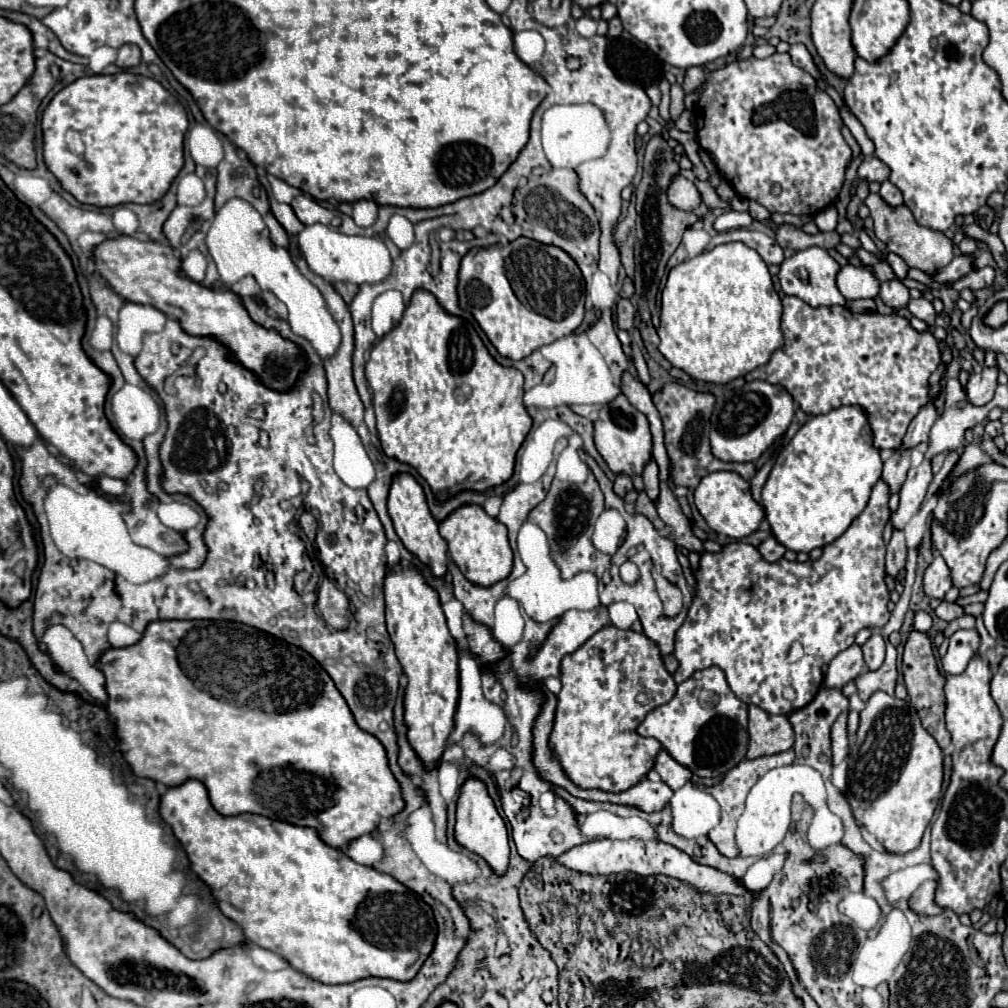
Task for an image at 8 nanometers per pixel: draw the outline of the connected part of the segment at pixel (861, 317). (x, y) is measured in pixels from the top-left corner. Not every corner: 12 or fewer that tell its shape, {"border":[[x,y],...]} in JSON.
{"border":[[783,297],[785,345],[747,373],[807,415],[859,405],[901,447],[937,339],[899,315]]}

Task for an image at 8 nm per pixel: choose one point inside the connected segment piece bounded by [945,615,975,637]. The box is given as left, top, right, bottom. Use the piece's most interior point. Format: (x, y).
(967, 621)

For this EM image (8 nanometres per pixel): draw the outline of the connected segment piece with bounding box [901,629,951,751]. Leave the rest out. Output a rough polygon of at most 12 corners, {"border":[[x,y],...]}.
{"border":[[911,631],[903,679],[923,727],[943,751],[945,677],[927,633]]}

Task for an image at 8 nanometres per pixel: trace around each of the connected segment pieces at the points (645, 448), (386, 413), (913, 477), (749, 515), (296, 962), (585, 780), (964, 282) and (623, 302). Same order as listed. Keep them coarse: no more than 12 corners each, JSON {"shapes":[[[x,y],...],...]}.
{"shapes":[[[623,393],[601,407],[595,447],[615,475],[643,473],[649,423]],[[417,289],[369,353],[383,451],[439,499],[513,475],[523,375]],[[931,461],[909,469],[891,517],[903,529],[919,511],[933,473]],[[735,471],[703,477],[695,505],[715,533],[749,537],[765,519]],[[161,817],[251,943],[321,983],[411,981],[421,895],[315,829]],[[603,627],[561,663],[551,749],[583,789],[655,765],[677,683],[649,637]],[[995,269],[971,271],[953,283],[953,289],[985,289],[993,285]],[[629,299],[617,303],[617,325],[623,331],[633,327],[635,307]]]}

